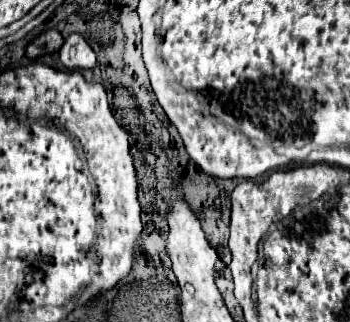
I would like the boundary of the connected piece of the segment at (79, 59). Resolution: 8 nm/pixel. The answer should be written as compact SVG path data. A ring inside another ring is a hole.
M73 33L65 39L59 51L59 59L69 71L81 71L81 69L95 67L95 53L79 33Z

